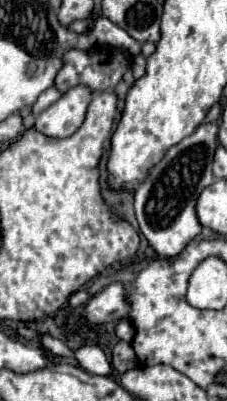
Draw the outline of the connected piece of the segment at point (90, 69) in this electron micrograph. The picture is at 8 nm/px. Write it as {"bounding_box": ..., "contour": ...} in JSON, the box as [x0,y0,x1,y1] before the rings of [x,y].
{"bounding_box":[55,50,129,92],"contour":[[[69,50],[65,54],[65,64],[55,78],[55,86],[61,92],[83,84],[95,92],[105,92],[115,88],[129,68],[129,58],[125,52],[107,54],[103,50]]]}

